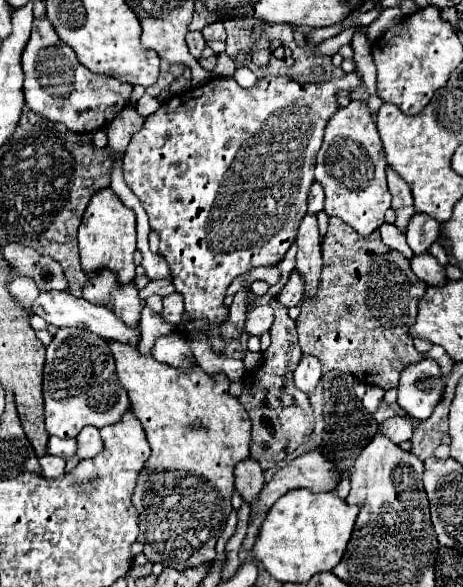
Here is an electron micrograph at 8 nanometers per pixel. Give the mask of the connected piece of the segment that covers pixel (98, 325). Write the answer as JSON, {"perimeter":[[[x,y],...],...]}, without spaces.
{"perimeter":[[[46,291],[38,295],[38,303],[32,303],[32,313],[40,315],[42,319],[46,319],[50,325],[56,327],[80,327],[86,331],[92,331],[100,337],[104,337],[106,341],[118,341],[118,343],[126,343],[126,345],[138,345],[142,339],[140,327],[128,327],[118,315],[114,315],[110,309],[102,307],[102,305],[94,305],[86,299],[78,299],[72,293],[66,291]]]}

